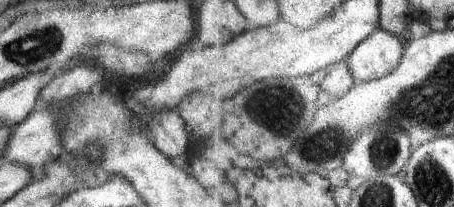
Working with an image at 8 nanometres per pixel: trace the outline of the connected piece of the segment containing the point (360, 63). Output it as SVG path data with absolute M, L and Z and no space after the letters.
M377 29L349 56L347 66L357 83L373 82L395 72L406 55L406 43L391 32Z

